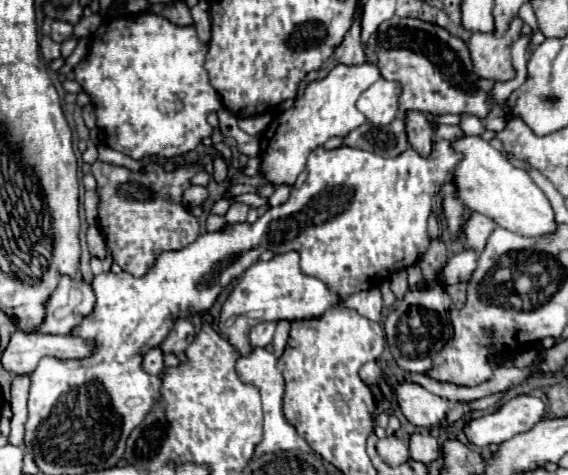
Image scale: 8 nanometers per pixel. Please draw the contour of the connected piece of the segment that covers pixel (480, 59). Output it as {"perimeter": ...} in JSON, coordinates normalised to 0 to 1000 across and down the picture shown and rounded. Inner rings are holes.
{"perimeter":[[[908,38],[898,51],[898,63],[884,80],[873,80],[870,72],[852,72],[852,67],[831,67],[831,76],[824,84],[824,105],[831,118],[835,152],[838,152],[838,160],[845,160],[845,168],[873,173],[873,168],[898,168],[908,160],[908,147],[901,143],[901,131],[898,131],[898,93],[915,80],[915,59],[919,59],[919,42]]]}

